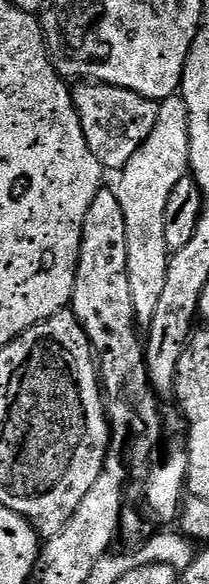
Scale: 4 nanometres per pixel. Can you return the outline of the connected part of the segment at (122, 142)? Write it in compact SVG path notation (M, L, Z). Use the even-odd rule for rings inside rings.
M81 81L72 88L73 104L81 118L83 125L83 137L87 137L87 145L95 157L99 157L102 168L113 170L113 173L120 172L121 168L135 157L135 153L147 141L151 129L155 129L155 117L157 116L157 103L152 99L143 97L134 91L128 91L122 87L112 87L106 83L90 83Z

